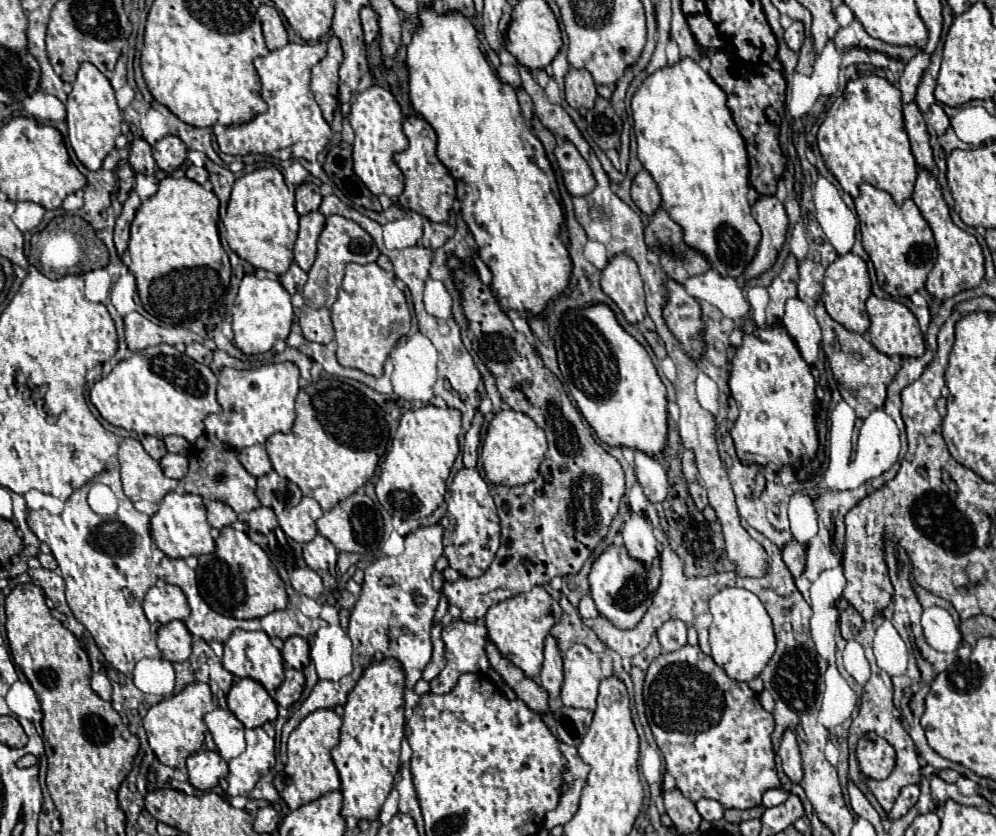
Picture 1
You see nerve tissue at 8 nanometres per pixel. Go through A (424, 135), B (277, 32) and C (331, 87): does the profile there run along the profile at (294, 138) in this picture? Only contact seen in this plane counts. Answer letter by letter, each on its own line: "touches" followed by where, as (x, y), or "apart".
A: apart
B: touches (279, 48)
C: touches (311, 89)

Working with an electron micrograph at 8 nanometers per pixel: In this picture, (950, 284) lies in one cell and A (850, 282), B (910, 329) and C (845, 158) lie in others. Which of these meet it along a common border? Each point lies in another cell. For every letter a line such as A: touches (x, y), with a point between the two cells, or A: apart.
A: apart
B: apart
C: touches (914, 182)

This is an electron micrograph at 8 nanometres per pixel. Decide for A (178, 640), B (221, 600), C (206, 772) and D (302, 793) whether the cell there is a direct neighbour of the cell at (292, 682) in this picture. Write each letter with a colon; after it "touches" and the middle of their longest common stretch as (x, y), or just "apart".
A: apart
B: apart
C: apart
D: apart

